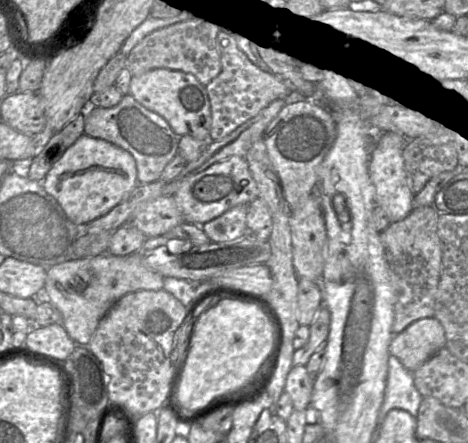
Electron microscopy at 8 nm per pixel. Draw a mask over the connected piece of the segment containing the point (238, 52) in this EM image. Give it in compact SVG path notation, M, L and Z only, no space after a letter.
M219 31L221 71L208 85L207 94L211 106L210 141L229 135L240 125L257 115L277 98L284 98L289 92L284 81L263 70L248 57L234 32Z

